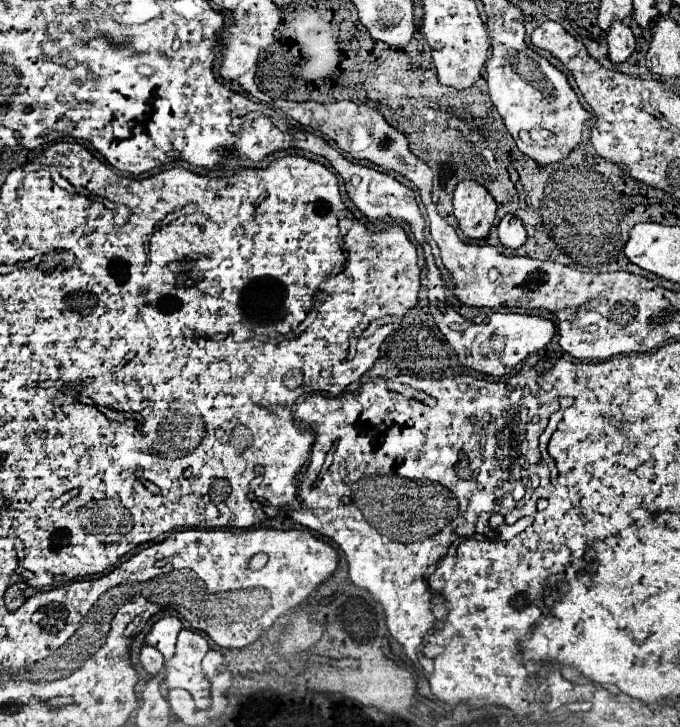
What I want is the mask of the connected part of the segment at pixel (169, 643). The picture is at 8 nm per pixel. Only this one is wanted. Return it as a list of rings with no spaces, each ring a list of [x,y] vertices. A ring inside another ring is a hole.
[[[162,617],[154,623],[152,631],[146,637],[146,643],[156,647],[164,655],[164,659],[170,659],[174,655],[174,645],[180,629],[182,621],[178,617]]]

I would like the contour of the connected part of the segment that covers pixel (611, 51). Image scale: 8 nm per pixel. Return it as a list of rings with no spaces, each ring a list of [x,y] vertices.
[[[614,21],[612,29],[608,31],[608,57],[614,65],[624,63],[636,49],[634,33],[622,21]]]

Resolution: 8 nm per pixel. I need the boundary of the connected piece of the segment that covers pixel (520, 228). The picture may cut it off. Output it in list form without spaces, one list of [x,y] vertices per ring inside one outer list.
[[[506,215],[498,225],[498,237],[500,237],[500,243],[504,247],[518,249],[526,241],[526,229],[524,229],[524,225],[522,225],[522,221],[518,217]]]

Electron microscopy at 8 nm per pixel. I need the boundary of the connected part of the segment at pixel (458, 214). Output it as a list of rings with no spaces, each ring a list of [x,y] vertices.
[[[462,181],[454,191],[454,217],[468,239],[484,239],[496,219],[496,203],[476,181]]]

